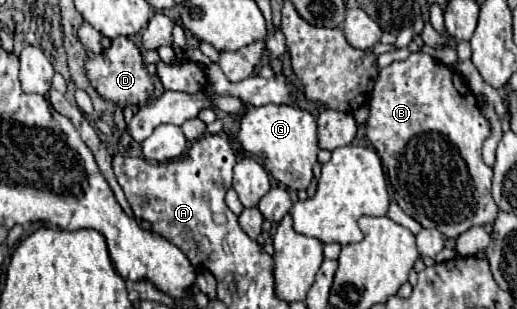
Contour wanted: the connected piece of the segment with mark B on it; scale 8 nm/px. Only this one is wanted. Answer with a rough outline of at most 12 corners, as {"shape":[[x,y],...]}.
{"shape":[[422,51],[380,69],[366,135],[392,197],[456,239],[494,223],[490,123]]}

